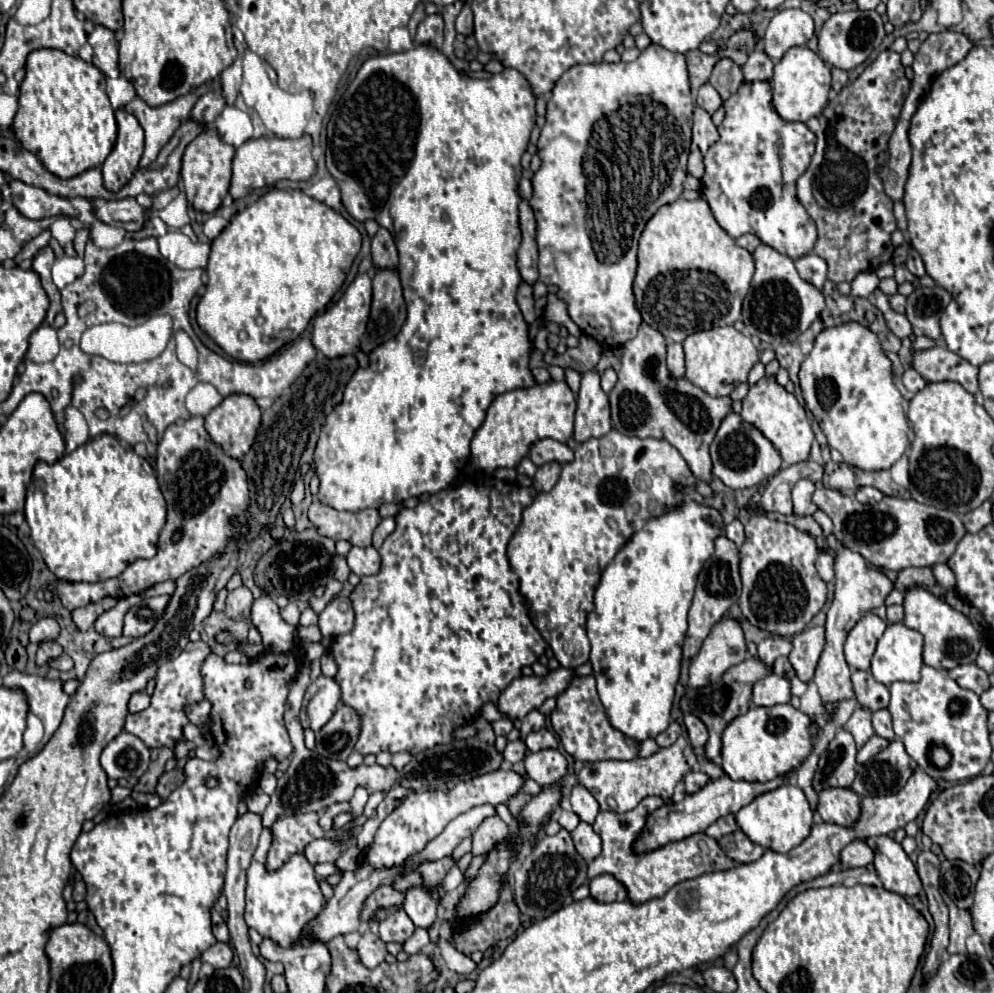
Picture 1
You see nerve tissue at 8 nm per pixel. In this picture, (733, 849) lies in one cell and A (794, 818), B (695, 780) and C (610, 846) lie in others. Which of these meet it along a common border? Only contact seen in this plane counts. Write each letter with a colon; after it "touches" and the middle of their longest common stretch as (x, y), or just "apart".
A: touches (750, 839)
B: apart
C: touches (725, 853)

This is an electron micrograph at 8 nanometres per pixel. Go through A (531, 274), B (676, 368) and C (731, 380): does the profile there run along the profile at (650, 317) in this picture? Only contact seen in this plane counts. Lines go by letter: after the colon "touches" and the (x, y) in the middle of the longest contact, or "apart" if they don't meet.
A: apart
B: touches (674, 341)
C: touches (706, 329)

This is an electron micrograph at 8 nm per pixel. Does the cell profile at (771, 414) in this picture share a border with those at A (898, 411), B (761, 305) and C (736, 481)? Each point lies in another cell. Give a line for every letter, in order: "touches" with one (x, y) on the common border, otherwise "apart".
A: touches (807, 410)
B: apart
C: touches (765, 437)

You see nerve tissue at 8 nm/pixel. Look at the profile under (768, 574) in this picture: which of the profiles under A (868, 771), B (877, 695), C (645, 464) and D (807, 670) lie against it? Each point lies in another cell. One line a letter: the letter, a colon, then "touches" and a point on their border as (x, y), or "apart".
A: apart
B: apart
C: apart
D: touches (801, 630)

